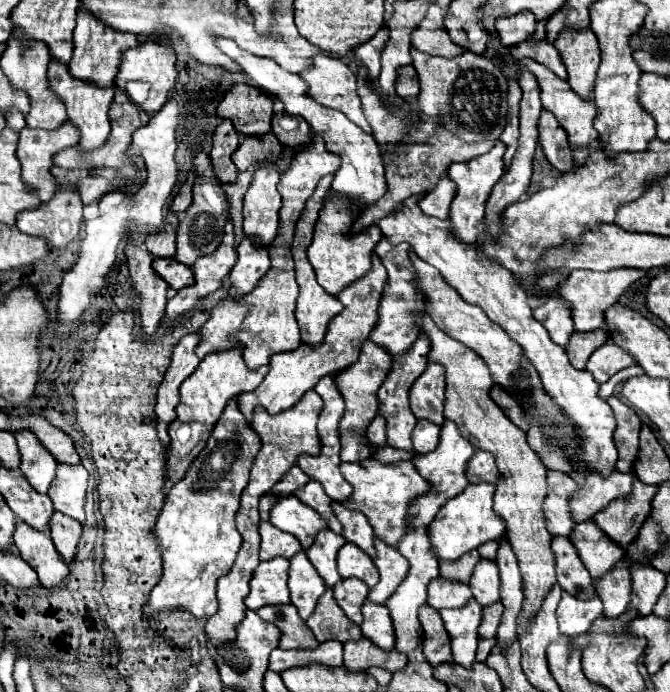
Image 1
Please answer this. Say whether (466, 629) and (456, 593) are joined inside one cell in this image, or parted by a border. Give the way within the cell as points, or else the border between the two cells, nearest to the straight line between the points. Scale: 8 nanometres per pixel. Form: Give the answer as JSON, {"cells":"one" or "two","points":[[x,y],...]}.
{"cells":"two","points":[[439,611],[442,609],[459,609],[461,608],[461,606],[466,606],[466,603],[470,601],[470,599],[473,597]]}

